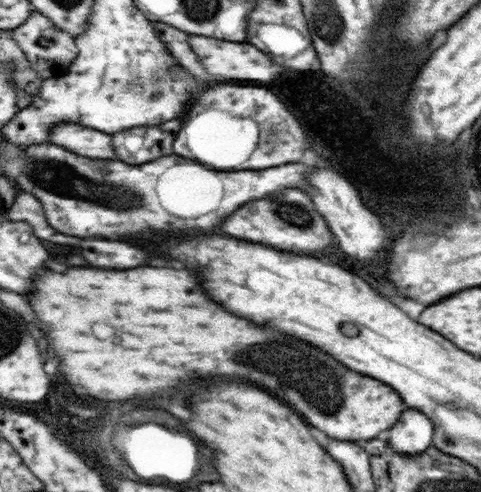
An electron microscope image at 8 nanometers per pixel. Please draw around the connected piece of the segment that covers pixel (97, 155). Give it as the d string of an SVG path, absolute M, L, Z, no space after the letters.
M60 122L51 130L51 142L86 158L116 160L112 135L80 124Z

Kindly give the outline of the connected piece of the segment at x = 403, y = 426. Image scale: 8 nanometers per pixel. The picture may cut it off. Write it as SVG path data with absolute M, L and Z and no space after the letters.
M404 410L400 422L388 430L390 432L390 448L393 452L404 455L414 455L424 452L432 446L434 438L434 426L426 414L420 414L420 410Z

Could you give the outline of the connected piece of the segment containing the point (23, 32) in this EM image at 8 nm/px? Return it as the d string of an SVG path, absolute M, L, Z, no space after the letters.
M36 10L31 12L31 16L23 25L17 26L11 31L16 45L22 49L22 52L28 57L28 61L32 63L30 69L38 72L38 77L49 79L64 76L71 70L72 64L79 56L79 47L75 37L68 34L67 31L60 30L60 27L56 26L52 20Z

